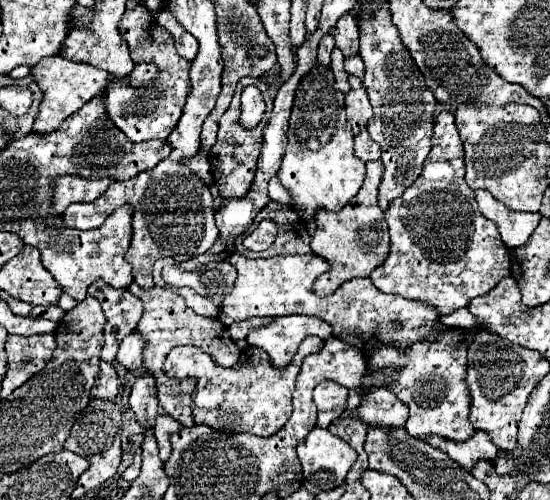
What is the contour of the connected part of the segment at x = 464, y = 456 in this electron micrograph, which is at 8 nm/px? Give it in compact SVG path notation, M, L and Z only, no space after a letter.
M476 432L472 440L464 440L456 444L454 440L444 440L442 436L426 436L422 438L426 444L432 444L448 454L456 464L460 464L464 470L472 470L478 460L494 460L500 452L486 436L486 432Z

